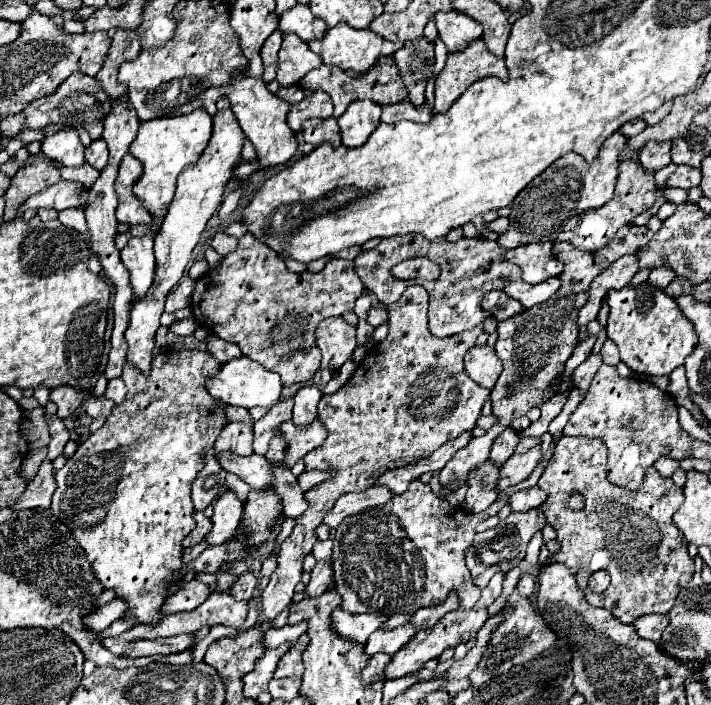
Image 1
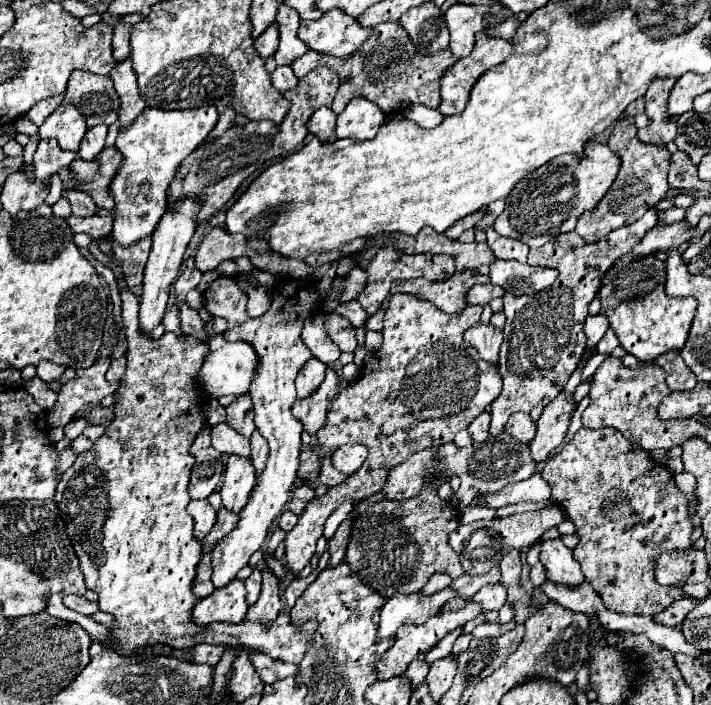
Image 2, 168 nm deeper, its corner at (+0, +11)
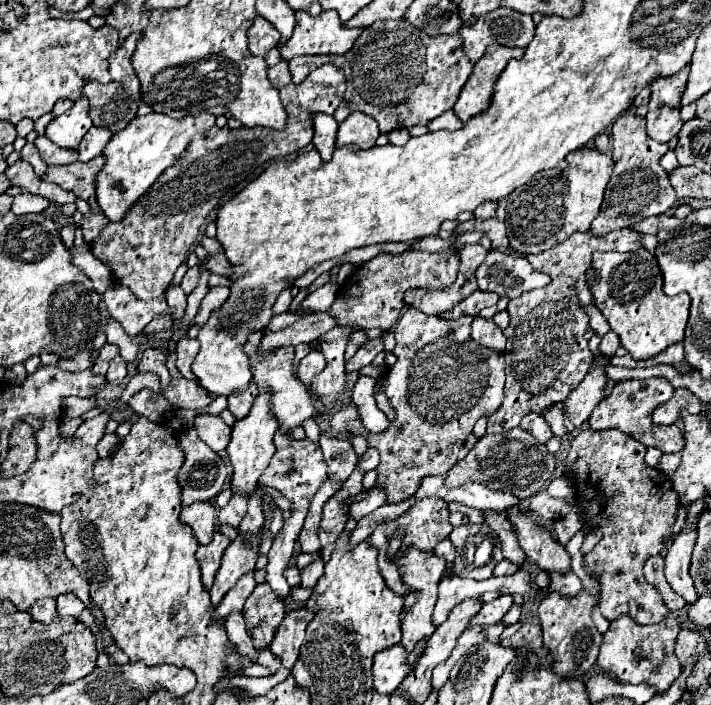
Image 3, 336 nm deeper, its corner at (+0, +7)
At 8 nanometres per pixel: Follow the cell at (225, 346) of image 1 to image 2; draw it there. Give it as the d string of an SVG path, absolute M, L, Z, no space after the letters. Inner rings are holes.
M185 303L179 309L179 319L181 319L181 331L187 335L197 337L199 341L207 343L209 341L209 329L205 327L205 321L199 317L199 313Z

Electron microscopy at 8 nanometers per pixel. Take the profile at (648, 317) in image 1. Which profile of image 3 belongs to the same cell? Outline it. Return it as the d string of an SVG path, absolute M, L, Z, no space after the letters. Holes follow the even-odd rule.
M649 251L593 253L591 267L587 269L587 283L593 303L601 309L611 329L619 335L621 345L633 359L651 359L669 345L683 341L691 297L667 297L663 293L663 273Z

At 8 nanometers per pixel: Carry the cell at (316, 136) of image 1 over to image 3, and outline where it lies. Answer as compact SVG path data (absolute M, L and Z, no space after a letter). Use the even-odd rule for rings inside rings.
M315 113L311 117L313 121L313 145L321 153L323 161L331 161L331 155L335 151L335 135L337 135L337 121L331 115Z

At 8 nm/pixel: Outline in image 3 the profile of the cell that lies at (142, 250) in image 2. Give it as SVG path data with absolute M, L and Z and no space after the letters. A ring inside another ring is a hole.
M327 63L327 65L311 71L303 83L299 83L299 85L289 83L279 93L281 93L281 103L289 115L287 125L281 131L271 131L271 129L261 129L261 127L251 127L251 129L249 127L239 127L239 129L223 127L221 129L221 127L213 125L211 129L197 133L191 139L191 143L187 145L183 157L179 157L171 167L167 167L157 177L155 185L151 185L151 189L147 189L147 193L125 213L123 221L117 221L117 223L109 221L103 227L103 231L99 233L99 237L91 243L91 253L101 263L105 263L111 269L115 281L129 287L137 299L151 301L155 297L161 297L167 291L177 267L185 261L185 257L189 255L189 251L195 243L195 237L205 227L209 213L215 211L225 197L229 197L235 191L241 191L247 183L257 179L257 175L263 171L261 165L265 165L267 161L291 155L311 143L311 139L313 139L311 115L315 115L315 113L333 115L335 113L335 109L343 101L345 75L339 67Z

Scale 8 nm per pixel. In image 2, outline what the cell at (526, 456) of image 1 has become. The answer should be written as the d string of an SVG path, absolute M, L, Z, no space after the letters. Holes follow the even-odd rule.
M563 393L543 409L539 421L535 423L537 433L529 441L529 451L533 461L537 463L545 461L561 445L573 411L575 411L573 395L563 395Z

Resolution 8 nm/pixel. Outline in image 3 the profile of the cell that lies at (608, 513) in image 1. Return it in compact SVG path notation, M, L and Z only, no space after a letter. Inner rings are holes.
M587 429L587 431L579 431L579 435L573 439L571 451L569 451L569 455L567 455L567 467L571 467L571 469L573 469L573 475L571 475L571 477L573 477L575 485L577 485L579 505L583 507L583 515L585 515L587 525L589 525L589 527L591 527L591 525L595 525L595 529L603 531L603 539L599 541L599 545L597 545L597 547L595 547L591 553L587 553L587 555L585 555L585 559L583 559L583 563L587 565L587 569L599 575L599 583L601 583L601 599L599 599L599 609L601 609L601 613L603 613L603 615L605 615L609 621L615 621L615 619L617 619L617 617L621 617L621 615L631 615L631 617L633 617L633 619L635 619L639 625L653 625L653 623L663 621L663 619L669 615L669 609L663 605L663 601L661 601L661 597L659 597L659 591L657 591L655 587L647 585L647 581L645 581L645 577L643 577L643 565L645 565L645 561L647 561L651 555L661 553L665 533L667 533L667 529L669 529L669 527L675 523L675 517L677 517L679 497L677 497L677 493L671 489L671 481L669 481L669 477L667 477L665 473L661 473L661 471L657 471L657 469L649 467L649 465L643 461L645 451L647 451L647 447L645 447L643 443L635 441L631 435L627 435L627 433L619 431L619 429L605 429L605 431L593 431L593 429Z

